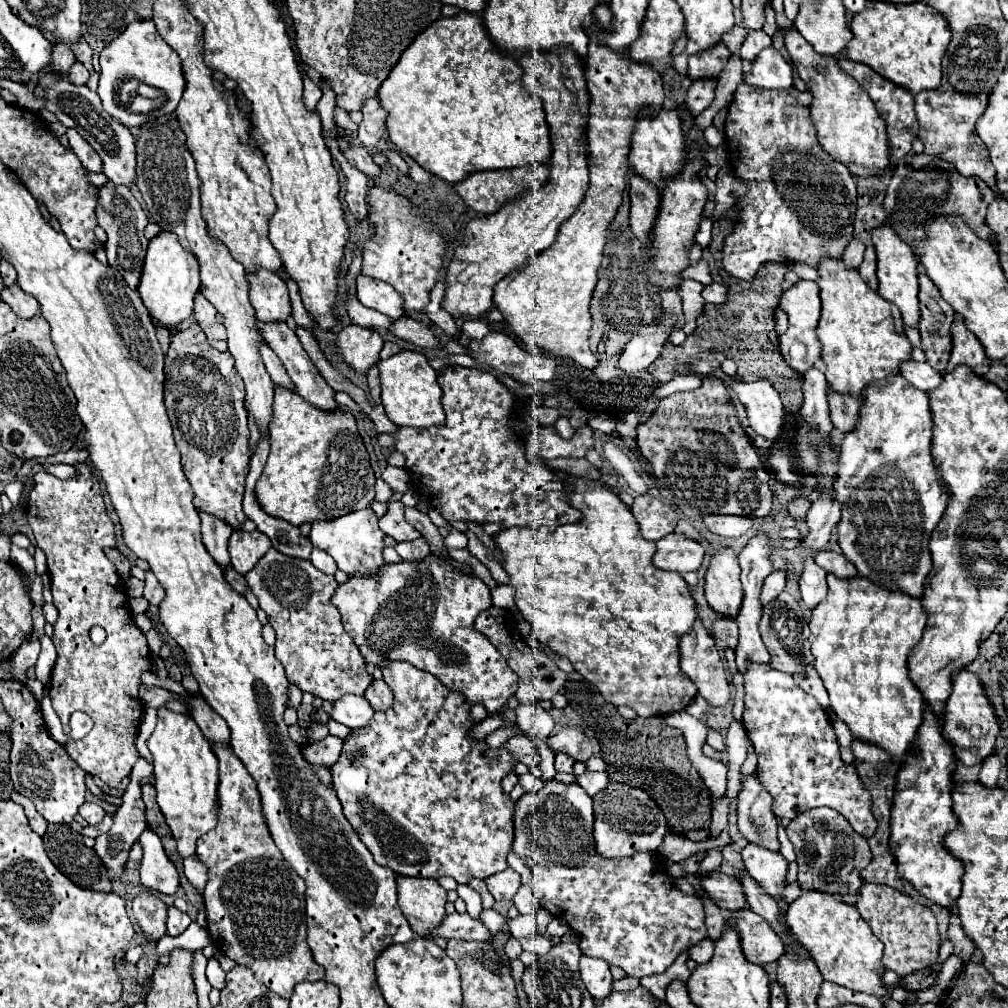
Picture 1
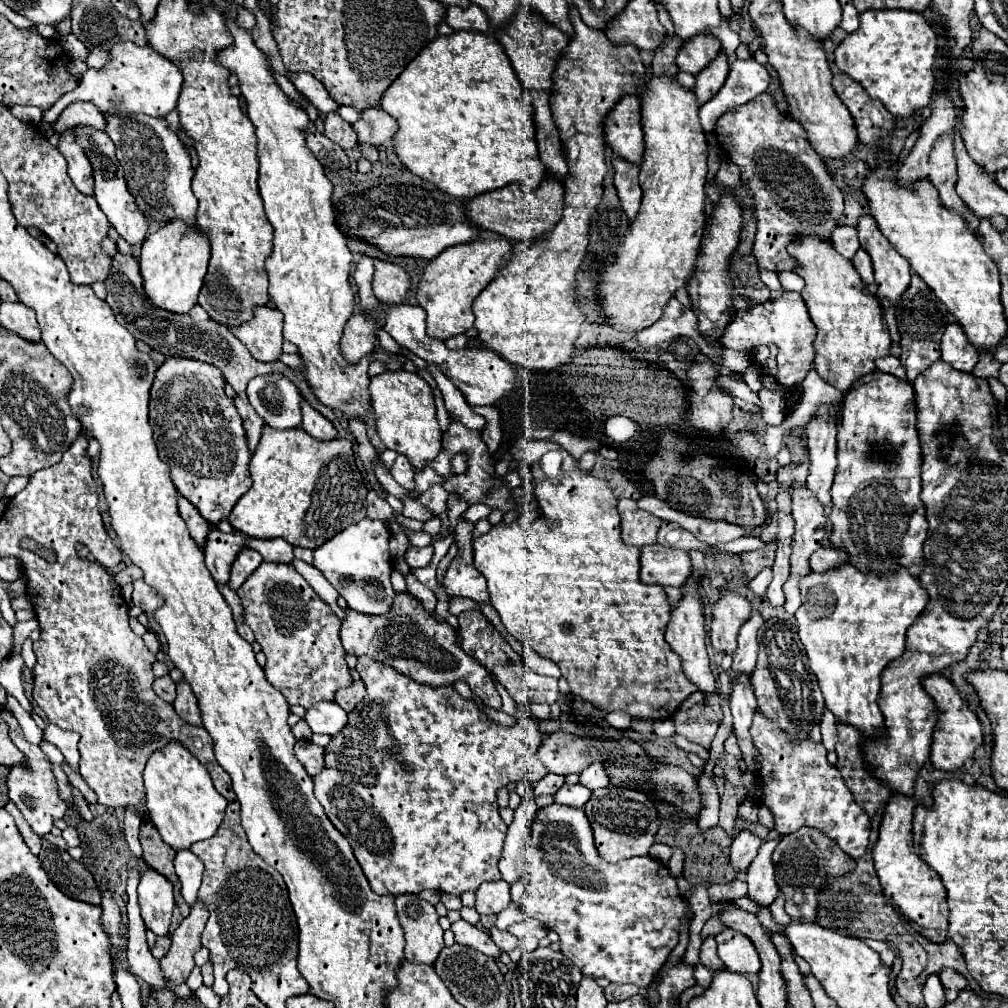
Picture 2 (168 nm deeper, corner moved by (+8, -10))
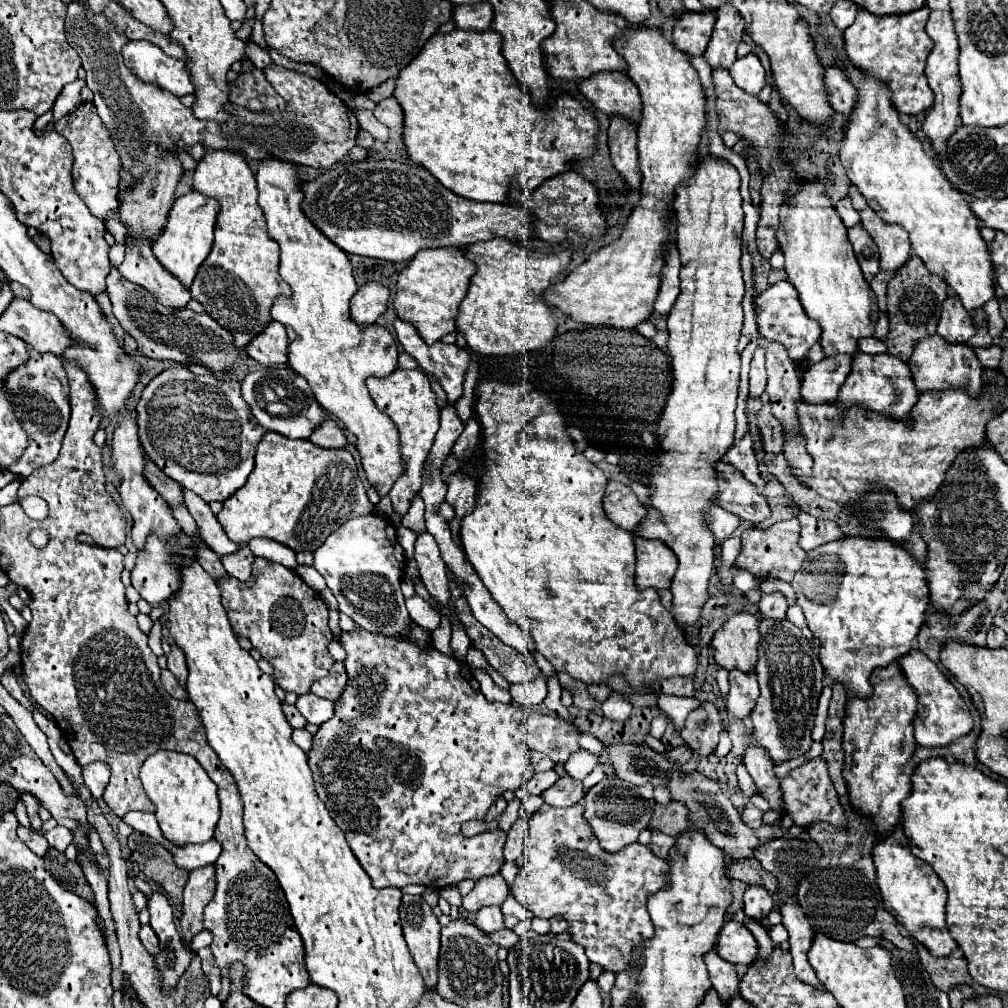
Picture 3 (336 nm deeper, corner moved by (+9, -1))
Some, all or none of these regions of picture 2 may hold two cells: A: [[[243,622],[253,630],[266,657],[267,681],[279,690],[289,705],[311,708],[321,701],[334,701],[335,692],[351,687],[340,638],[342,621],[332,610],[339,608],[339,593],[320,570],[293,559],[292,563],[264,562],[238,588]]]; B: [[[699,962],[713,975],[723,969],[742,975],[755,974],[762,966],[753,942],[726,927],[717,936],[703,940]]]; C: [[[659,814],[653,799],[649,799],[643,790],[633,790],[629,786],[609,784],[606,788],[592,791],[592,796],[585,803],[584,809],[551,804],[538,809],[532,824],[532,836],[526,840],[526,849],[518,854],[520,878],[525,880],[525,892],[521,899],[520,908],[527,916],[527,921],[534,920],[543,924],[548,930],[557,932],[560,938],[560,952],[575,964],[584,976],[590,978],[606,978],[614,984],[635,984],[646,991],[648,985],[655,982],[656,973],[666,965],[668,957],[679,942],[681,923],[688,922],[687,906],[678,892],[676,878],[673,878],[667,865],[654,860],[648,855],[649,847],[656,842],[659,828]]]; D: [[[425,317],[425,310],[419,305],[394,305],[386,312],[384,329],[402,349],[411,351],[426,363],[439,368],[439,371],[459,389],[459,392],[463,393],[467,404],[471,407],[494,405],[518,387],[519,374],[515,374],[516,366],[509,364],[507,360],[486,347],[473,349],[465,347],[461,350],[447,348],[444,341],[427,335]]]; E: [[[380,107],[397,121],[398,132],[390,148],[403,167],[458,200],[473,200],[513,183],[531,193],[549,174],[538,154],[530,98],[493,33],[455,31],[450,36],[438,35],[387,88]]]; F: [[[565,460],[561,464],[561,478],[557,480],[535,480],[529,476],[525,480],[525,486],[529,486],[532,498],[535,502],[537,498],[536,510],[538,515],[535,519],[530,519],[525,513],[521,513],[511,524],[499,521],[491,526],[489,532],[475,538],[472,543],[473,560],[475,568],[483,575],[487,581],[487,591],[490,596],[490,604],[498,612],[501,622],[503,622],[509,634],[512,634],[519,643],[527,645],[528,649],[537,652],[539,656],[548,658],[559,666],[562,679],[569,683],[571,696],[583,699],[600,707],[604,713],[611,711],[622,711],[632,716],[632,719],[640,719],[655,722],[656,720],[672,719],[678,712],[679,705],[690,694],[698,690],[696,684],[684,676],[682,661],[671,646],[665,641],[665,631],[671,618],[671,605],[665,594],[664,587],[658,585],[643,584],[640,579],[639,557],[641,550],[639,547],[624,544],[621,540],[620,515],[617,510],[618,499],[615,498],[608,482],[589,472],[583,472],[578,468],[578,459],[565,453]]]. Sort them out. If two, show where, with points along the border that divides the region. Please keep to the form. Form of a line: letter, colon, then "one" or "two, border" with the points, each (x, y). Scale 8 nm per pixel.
A: two, border (292, 563), (291, 565), (294, 569), (331, 610)
B: two, border (715, 937), (717, 954), (725, 968)
C: two, border (584, 809), (592, 830), (594, 846), (606, 861), (615, 862), (636, 855), (647, 855)
D: one
E: one
F: one

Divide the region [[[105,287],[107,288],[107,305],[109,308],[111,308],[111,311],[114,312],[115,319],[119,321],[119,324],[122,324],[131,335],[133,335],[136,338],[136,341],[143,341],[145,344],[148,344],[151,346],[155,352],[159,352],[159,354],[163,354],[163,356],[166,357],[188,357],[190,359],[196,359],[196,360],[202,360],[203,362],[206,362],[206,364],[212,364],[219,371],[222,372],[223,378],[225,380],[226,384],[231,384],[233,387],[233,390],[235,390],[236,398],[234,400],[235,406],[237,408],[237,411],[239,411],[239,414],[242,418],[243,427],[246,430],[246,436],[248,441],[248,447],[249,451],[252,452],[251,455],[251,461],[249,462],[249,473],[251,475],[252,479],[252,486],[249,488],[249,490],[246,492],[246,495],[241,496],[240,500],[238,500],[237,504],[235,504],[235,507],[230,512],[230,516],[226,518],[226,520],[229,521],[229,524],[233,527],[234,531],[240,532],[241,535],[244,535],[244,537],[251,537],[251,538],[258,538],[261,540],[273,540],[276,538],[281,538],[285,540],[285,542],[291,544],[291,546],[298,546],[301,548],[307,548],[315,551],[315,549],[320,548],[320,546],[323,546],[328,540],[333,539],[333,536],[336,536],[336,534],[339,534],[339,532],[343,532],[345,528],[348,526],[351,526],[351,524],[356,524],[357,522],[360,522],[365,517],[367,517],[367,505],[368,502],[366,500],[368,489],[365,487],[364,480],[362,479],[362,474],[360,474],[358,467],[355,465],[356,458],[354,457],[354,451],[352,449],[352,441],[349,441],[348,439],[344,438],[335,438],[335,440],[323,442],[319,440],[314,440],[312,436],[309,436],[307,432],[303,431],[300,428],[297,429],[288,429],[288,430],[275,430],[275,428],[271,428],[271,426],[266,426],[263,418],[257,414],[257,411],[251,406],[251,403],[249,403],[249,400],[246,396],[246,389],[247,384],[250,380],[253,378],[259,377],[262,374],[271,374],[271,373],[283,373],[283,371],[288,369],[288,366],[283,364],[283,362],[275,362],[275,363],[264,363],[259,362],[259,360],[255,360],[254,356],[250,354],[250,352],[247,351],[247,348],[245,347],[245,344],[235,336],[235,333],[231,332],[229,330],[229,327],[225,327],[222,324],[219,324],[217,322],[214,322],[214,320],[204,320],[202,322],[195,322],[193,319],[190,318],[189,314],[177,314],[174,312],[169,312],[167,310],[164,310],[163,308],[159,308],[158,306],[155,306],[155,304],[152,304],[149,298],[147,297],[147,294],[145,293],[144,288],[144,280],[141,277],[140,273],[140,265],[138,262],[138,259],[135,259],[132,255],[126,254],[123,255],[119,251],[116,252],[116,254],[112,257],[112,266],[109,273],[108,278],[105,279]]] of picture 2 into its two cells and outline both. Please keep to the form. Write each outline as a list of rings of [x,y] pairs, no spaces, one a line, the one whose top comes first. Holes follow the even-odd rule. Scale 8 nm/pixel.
[[[119,251],[116,252],[112,257],[111,270],[108,278],[105,279],[104,284],[107,288],[107,305],[111,308],[111,311],[114,312],[115,319],[119,321],[119,324],[122,324],[122,326],[124,326],[128,332],[136,338],[136,341],[145,342],[145,344],[151,346],[155,352],[159,352],[159,354],[163,354],[163,356],[188,357],[190,359],[202,360],[203,362],[206,362],[206,364],[214,365],[222,372],[225,383],[229,385],[231,384],[233,390],[235,390],[237,397],[235,398],[234,403],[242,418],[243,427],[246,430],[249,451],[255,453],[257,445],[260,442],[263,427],[266,425],[263,418],[257,414],[257,411],[251,406],[251,403],[249,403],[249,400],[247,399],[247,384],[250,380],[261,376],[262,374],[266,375],[273,372],[283,373],[284,370],[286,371],[288,369],[288,366],[280,361],[275,363],[264,363],[255,360],[254,356],[247,351],[245,344],[235,336],[235,333],[229,330],[229,327],[214,322],[214,320],[209,319],[202,322],[195,322],[190,318],[189,314],[169,312],[152,304],[145,293],[144,280],[141,277],[138,259],[135,259],[132,255],[123,255],[123,253],[121,254]]]
[[[263,427],[260,442],[249,462],[252,486],[246,495],[241,496],[226,520],[234,531],[240,532],[244,537],[261,540],[281,538],[291,546],[315,551],[351,524],[367,517],[368,489],[355,465],[356,458],[353,453],[352,441],[348,439],[337,437],[335,440],[323,442],[314,440],[301,427],[288,430]]]

